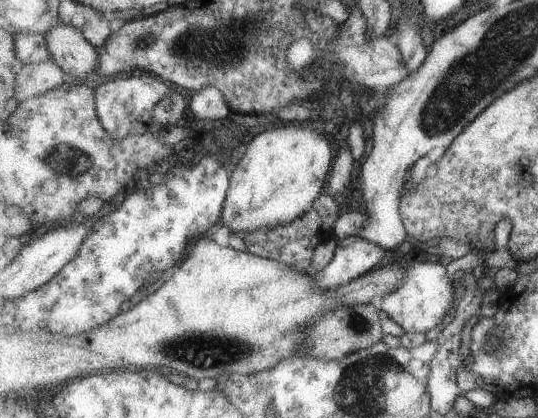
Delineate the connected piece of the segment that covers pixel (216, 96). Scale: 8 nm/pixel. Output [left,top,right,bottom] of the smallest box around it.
[189,87,230,124]

